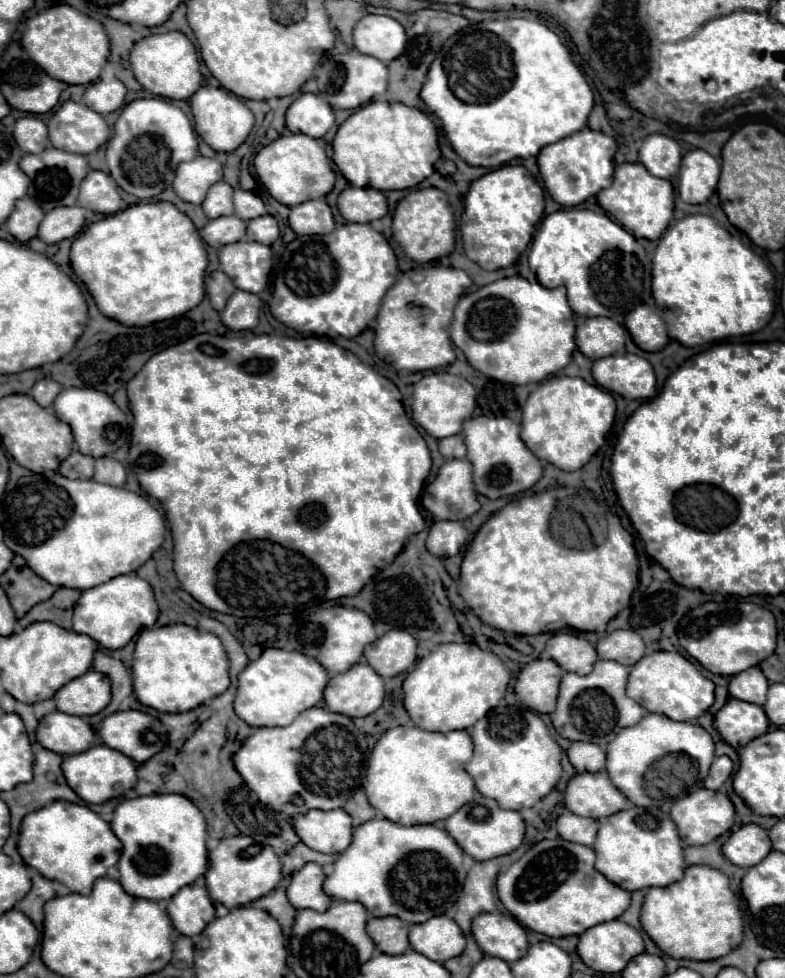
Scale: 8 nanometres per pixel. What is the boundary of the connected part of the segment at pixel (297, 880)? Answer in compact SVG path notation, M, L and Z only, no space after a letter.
M305 864L291 876L291 884L287 888L287 898L293 908L303 910L311 908L317 912L325 912L331 904L331 898L323 892L325 874L319 864Z

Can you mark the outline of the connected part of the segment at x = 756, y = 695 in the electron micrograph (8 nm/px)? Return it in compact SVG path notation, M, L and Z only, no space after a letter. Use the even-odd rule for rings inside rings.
M753 666L749 670L743 670L741 674L733 676L729 682L729 694L743 702L753 702L763 706L767 696L767 678L763 676L759 666Z

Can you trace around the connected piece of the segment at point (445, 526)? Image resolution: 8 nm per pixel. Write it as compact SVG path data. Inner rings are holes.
M435 522L427 536L427 550L439 558L455 556L465 546L467 536L469 532L459 522Z

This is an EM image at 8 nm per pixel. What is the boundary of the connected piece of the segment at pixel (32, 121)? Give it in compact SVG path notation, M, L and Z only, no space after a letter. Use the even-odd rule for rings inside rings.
M35 116L19 118L15 122L13 136L15 136L15 142L21 146L23 152L39 154L41 150L45 150L49 146L47 126L43 124L41 118L35 118Z

